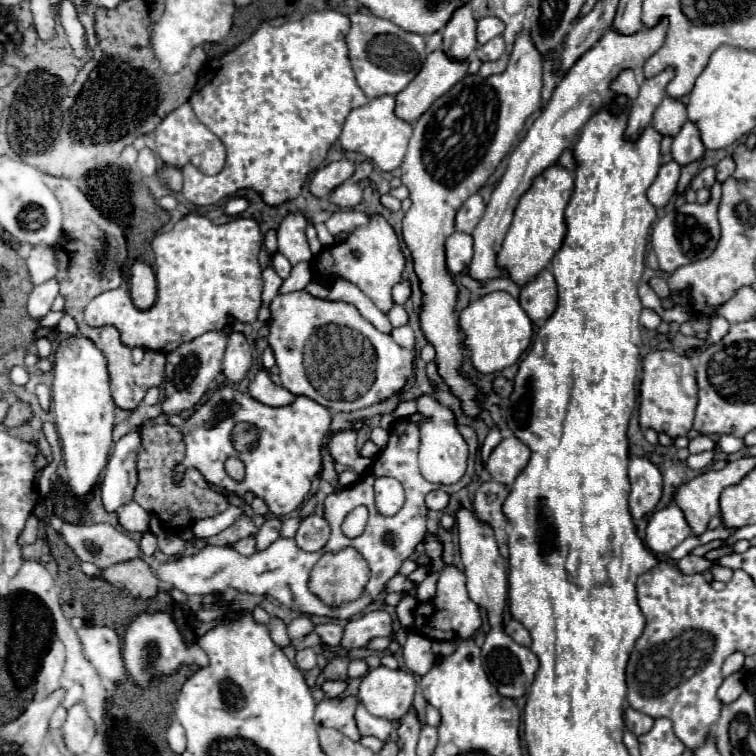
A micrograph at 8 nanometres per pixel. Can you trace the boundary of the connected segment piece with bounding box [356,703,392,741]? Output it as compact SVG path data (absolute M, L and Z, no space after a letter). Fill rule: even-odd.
M358 703L356 707L356 725L362 735L372 735L372 737L378 737L380 741L386 741L392 733L392 723L370 715L362 703Z

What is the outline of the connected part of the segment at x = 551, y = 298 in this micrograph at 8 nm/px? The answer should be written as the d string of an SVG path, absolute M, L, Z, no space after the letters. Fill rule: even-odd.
M548 269L540 271L532 281L520 287L520 307L532 321L548 319L556 309L556 281Z

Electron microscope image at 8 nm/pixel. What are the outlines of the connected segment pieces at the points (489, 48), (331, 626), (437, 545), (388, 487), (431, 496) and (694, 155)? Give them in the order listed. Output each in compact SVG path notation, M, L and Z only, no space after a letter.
M494 37L486 45L480 45L476 49L476 57L480 61L496 61L502 57L502 53L504 53L504 39L502 37Z
M324 623L324 625L316 625L314 631L320 635L322 643L326 645L338 645L340 639L342 639L342 633L344 633L344 627L338 625L338 623Z
M428 533L426 539L424 539L424 547L426 547L426 555L432 559L434 571L440 571L440 567L444 565L444 561L442 561L442 551L444 551L444 547L442 547L440 537Z
M394 477L374 479L374 491L376 491L376 509L386 517L396 515L404 505L404 489L400 481L396 481Z
M442 489L430 491L430 493L426 495L426 507L428 507L430 511L442 511L442 509L448 505L448 501L450 501L450 495L444 493Z
M686 121L682 125L682 129L680 129L680 133L672 141L672 159L680 167L684 167L684 165L688 165L692 161L700 161L702 155L704 155L704 151L706 149L704 149L704 145L702 145L702 141L698 137L696 125L690 123L690 121Z

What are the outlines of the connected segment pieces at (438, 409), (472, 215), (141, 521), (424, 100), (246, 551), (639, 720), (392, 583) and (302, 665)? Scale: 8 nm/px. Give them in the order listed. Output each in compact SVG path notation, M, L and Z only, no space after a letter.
M430 395L418 397L416 407L418 407L416 413L422 417L422 421L418 423L420 443L422 443L420 445L420 473L422 473L422 477L428 479L430 483L438 483L438 485L452 485L452 483L460 481L462 475L466 473L468 445L458 431L454 413Z
M476 193L476 195L468 197L468 199L462 203L462 207L458 209L456 219L454 219L456 231L460 231L460 233L472 233L482 215L484 215L484 201L482 201L482 197Z
M136 501L124 505L118 509L118 519L126 531L138 531L146 533L148 531L148 511L144 511Z
M444 51L430 53L420 73L396 95L396 117L406 123L414 123L440 95L464 79L466 67L468 63L452 61Z
M246 537L246 539L240 539L236 543L230 545L232 549L236 549L240 555L248 557L248 555L254 555L256 553L256 545L254 545L254 537Z
M632 707L626 709L624 713L624 721L626 721L626 727L628 731L632 731L634 735L644 735L646 731L650 731L650 727L654 725L654 719L650 715L644 715Z
M394 575L388 583L386 583L386 593L400 593L400 591L410 591L410 593L414 593L416 589L414 589L416 585L412 583L412 581L408 581L404 575Z
M314 649L298 651L298 653L296 653L296 665L298 665L298 669L302 669L302 671L314 669L314 667L316 667L316 653L314 653Z

